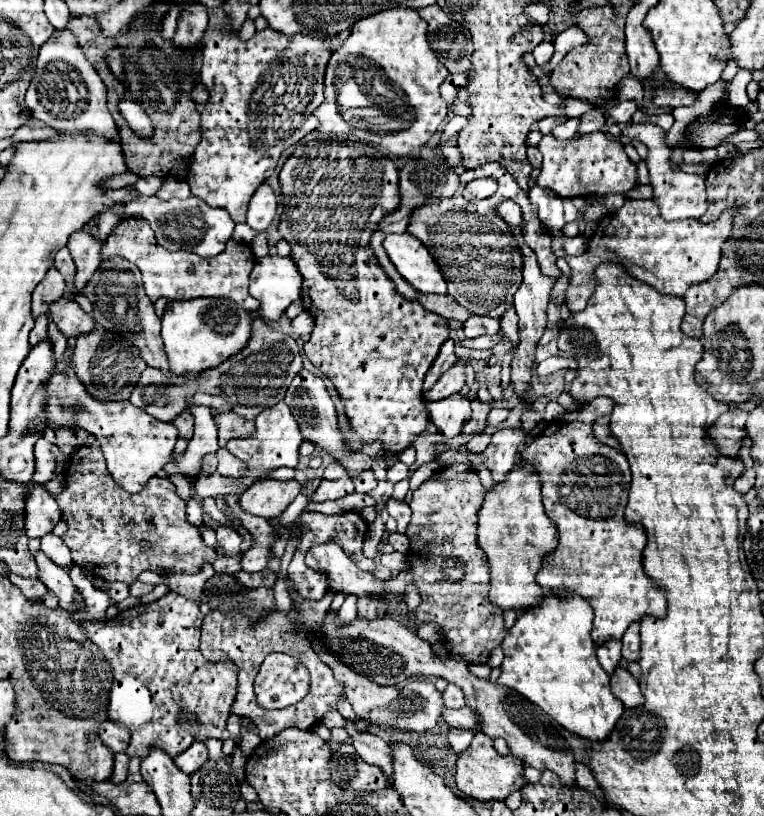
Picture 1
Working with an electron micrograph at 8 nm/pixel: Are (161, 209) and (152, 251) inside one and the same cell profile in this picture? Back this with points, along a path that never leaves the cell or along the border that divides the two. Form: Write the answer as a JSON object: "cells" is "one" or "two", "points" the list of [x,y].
{"cells":"two","points":[[125,217],[144,217],[152,225],[156,240],[168,250],[187,250],[202,258],[207,258]]}

